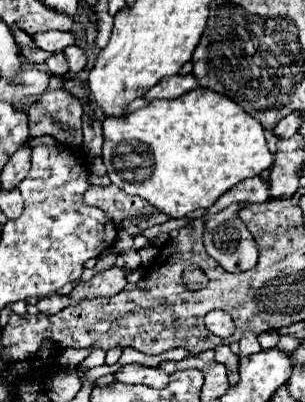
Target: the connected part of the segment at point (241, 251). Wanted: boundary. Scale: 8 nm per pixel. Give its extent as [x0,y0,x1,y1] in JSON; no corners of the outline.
[204,177,268,273]

